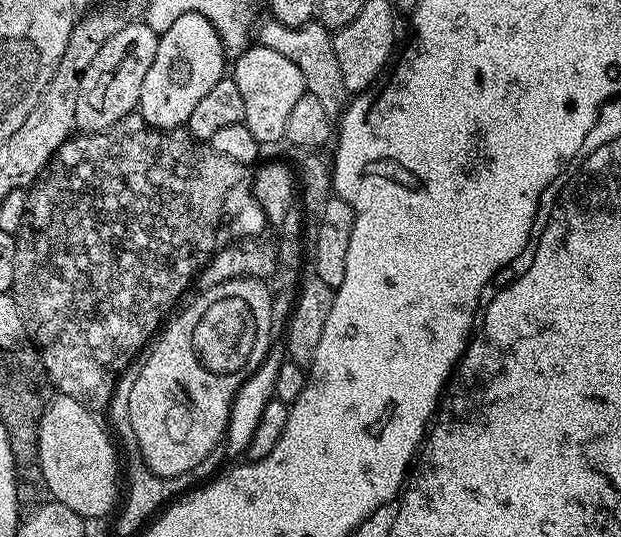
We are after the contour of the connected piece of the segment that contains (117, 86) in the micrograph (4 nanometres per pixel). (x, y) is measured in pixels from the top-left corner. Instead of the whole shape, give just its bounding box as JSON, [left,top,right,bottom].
[76,20,159,133]

